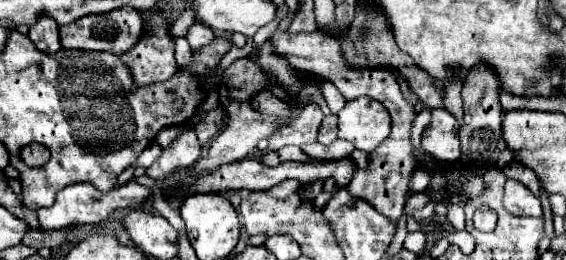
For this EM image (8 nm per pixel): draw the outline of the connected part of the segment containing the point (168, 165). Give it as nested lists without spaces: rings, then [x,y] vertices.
[[[181,126],[177,138],[161,150],[161,156],[147,168],[147,176],[153,180],[163,180],[179,166],[191,166],[199,160],[201,146],[191,126]]]

